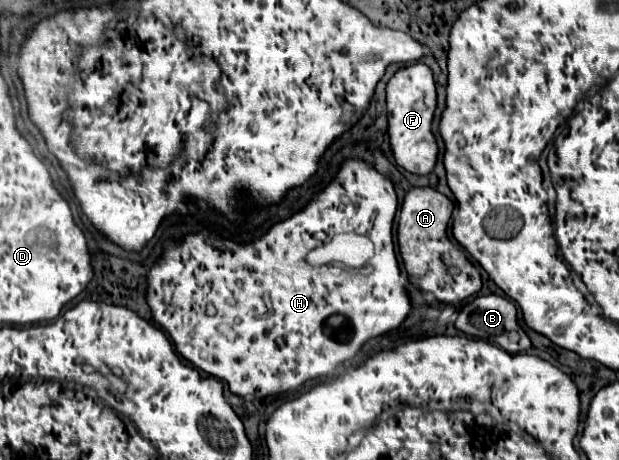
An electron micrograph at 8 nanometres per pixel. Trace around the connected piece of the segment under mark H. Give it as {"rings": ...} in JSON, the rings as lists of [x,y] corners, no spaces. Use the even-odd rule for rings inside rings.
{"rings":[[[349,158],[341,164],[339,172],[335,174],[335,178],[329,182],[329,186],[325,186],[323,190],[315,192],[313,198],[307,202],[305,208],[301,208],[299,212],[295,212],[293,216],[289,216],[287,220],[279,222],[279,224],[273,224],[263,236],[247,242],[247,244],[241,244],[241,242],[235,242],[235,240],[227,240],[223,238],[217,230],[213,228],[203,228],[199,232],[189,232],[185,234],[181,240],[167,240],[163,244],[163,254],[157,258],[157,262],[153,264],[153,268],[149,270],[147,274],[147,304],[151,308],[151,314],[153,314],[153,320],[171,336],[177,352],[187,360],[191,362],[193,366],[205,370],[207,374],[219,378],[219,380],[225,380],[231,388],[233,394],[237,396],[255,396],[255,398],[265,398],[265,396],[273,396],[273,394],[281,394],[281,392],[289,392],[289,390],[297,390],[301,384],[305,384],[307,380],[313,380],[313,378],[321,378],[321,376],[329,376],[335,372],[337,366],[341,366],[345,360],[351,360],[353,356],[357,356],[357,352],[361,350],[361,346],[371,340],[371,338],[377,338],[377,336],[383,336],[387,334],[389,330],[395,330],[399,328],[413,304],[411,304],[411,298],[409,298],[409,292],[405,288],[405,282],[403,282],[403,274],[401,274],[401,268],[399,268],[399,262],[397,262],[397,256],[395,256],[395,246],[393,246],[393,220],[395,220],[395,212],[397,212],[397,190],[395,190],[395,184],[391,180],[391,176],[387,174],[381,174],[371,162],[367,160],[359,160],[359,158]],[[339,232],[355,232],[355,234],[363,234],[367,238],[371,238],[371,242],[375,244],[375,256],[369,260],[367,266],[359,268],[359,270],[349,270],[341,264],[331,264],[331,266],[319,266],[319,268],[313,268],[305,262],[305,254],[309,250],[313,250],[315,246],[319,244],[325,244],[329,242],[335,234]]]}

